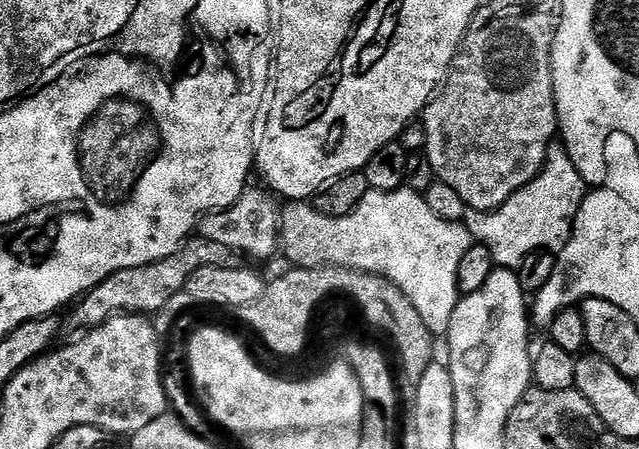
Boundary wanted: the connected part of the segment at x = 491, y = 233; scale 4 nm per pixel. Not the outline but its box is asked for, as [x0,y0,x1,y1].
[462,146,585,270]

